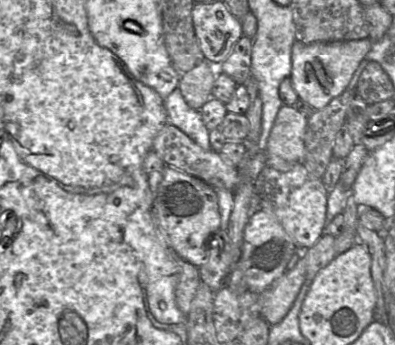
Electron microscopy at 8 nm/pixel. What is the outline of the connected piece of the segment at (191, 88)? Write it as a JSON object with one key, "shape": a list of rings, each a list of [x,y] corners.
{"shape":[[[204,60],[181,75],[178,88],[191,108],[201,110],[212,97],[217,72],[217,67]]]}

